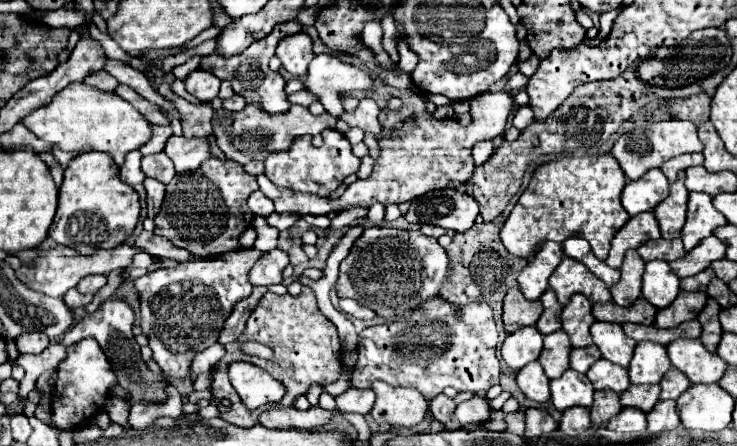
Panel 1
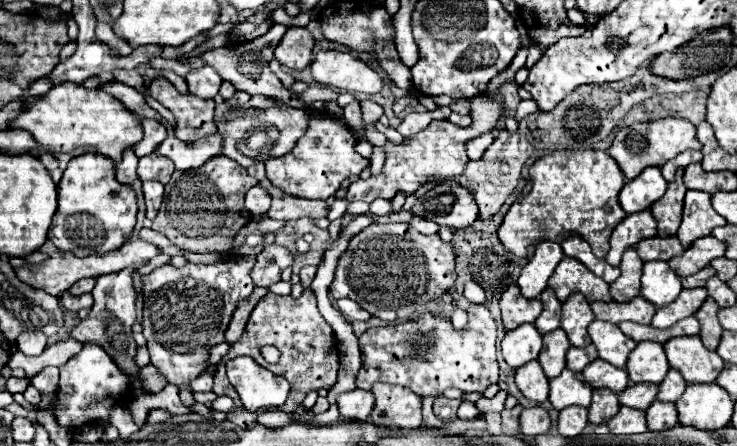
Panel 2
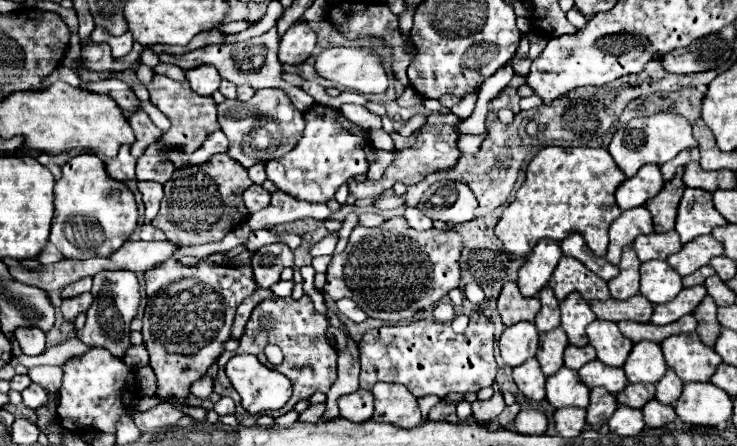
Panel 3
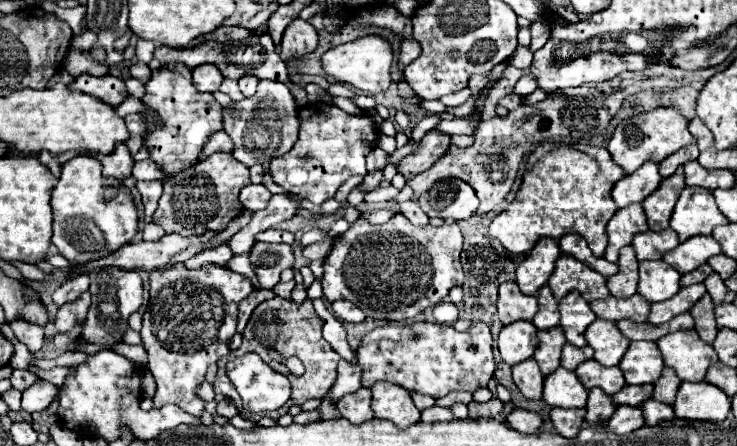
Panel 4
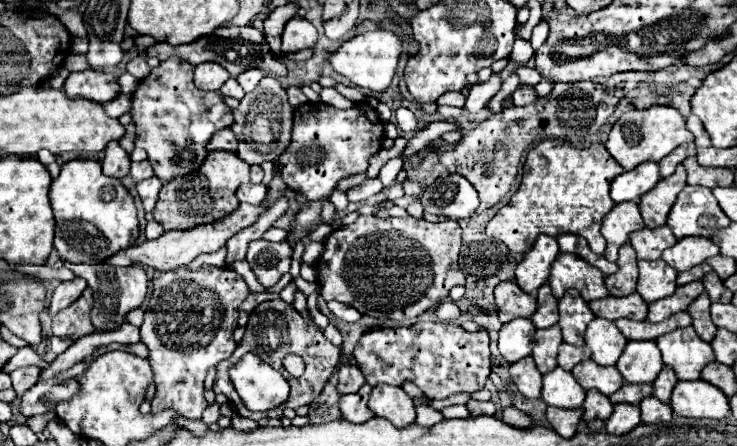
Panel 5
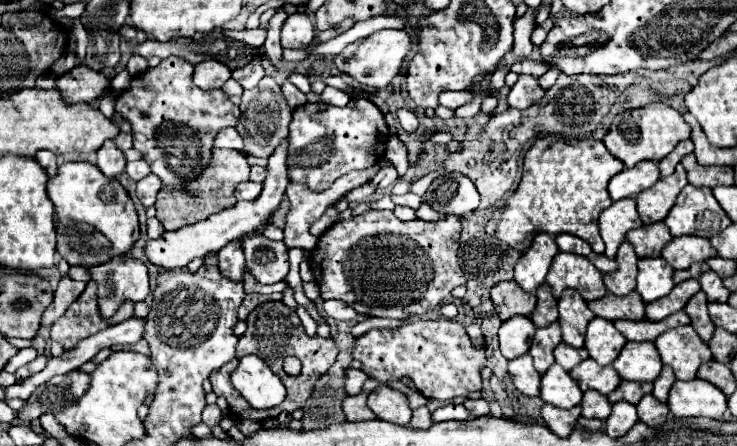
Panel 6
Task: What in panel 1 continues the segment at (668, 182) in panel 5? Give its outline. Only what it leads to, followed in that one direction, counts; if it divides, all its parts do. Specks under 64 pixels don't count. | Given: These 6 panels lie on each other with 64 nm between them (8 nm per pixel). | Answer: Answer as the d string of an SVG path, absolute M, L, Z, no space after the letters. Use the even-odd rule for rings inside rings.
M684 172L678 174L678 180L670 184L670 194L664 198L656 208L654 216L660 224L662 238L678 238L680 230L686 220L686 202L688 202L688 190L684 186Z

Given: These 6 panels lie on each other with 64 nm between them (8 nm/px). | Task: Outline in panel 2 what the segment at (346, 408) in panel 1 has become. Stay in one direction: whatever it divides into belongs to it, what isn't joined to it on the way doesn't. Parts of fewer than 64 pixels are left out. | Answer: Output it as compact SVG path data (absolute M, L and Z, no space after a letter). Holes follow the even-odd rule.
M352 390L338 396L338 410L344 420L366 420L374 408L374 396L366 390Z

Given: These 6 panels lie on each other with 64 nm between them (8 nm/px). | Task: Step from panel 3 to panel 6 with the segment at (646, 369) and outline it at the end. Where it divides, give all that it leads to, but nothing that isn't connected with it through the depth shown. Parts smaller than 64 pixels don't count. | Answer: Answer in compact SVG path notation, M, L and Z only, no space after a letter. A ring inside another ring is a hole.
M626 342L618 358L612 362L612 368L622 380L652 382L660 374L662 362L654 342Z

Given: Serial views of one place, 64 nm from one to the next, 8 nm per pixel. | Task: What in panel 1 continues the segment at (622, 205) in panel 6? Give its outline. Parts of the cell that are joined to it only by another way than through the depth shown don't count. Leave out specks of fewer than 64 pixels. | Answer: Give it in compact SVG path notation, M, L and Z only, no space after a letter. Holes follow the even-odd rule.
M644 212L644 214L632 216L620 228L620 232L614 234L612 248L610 248L610 254L606 258L606 264L612 266L612 268L620 268L626 250L638 248L640 244L644 244L646 240L652 240L652 238L660 238L660 228L658 228L654 214Z

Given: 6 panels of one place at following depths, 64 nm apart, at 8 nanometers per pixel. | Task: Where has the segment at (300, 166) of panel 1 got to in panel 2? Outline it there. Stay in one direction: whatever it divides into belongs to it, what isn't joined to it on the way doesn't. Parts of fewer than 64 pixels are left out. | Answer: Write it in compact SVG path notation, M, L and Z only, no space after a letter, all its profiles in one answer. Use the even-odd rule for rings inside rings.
M312 112L306 134L296 142L294 150L286 156L266 162L266 178L280 190L290 196L308 198L308 200L328 200L336 194L342 182L354 174L360 174L370 166L370 160L362 158L354 146L356 136L340 118L330 116L328 112Z

